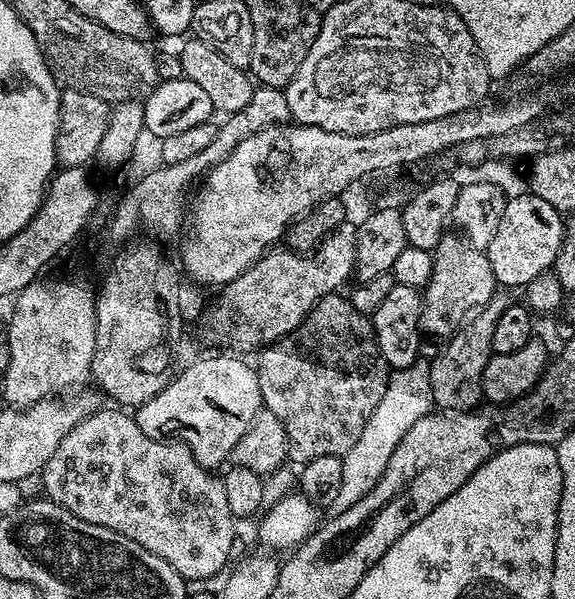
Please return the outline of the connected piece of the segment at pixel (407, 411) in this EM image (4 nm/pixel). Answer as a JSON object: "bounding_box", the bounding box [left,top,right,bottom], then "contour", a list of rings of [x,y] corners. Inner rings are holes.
{"bounding_box":[329,358,435,513],"contour":[[[419,358],[412,362],[412,366],[391,371],[390,381],[384,390],[384,398],[380,398],[376,410],[372,410],[372,418],[364,422],[364,431],[360,439],[348,454],[342,457],[342,473],[340,474],[340,490],[336,494],[336,502],[329,506],[331,513],[348,510],[348,506],[356,506],[368,490],[380,482],[384,470],[388,466],[388,458],[392,458],[396,446],[400,446],[400,438],[420,422],[420,418],[429,416],[435,407],[432,398],[432,382],[430,381],[430,360]]]}

